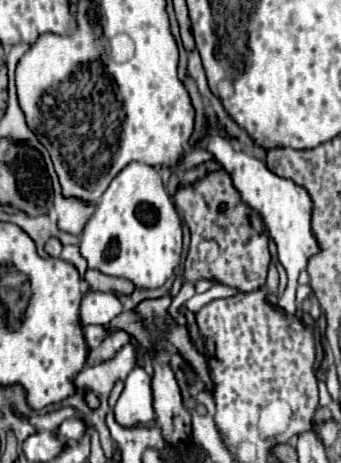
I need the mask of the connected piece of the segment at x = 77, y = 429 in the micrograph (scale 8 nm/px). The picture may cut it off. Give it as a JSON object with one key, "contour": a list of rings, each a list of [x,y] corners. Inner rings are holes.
{"contour":[[[71,419],[71,421],[63,421],[59,427],[59,437],[65,439],[67,443],[75,443],[79,441],[79,437],[83,437],[83,433],[89,429],[89,423],[85,419]]]}

